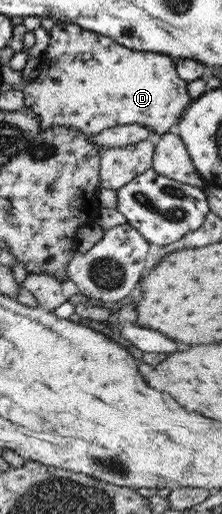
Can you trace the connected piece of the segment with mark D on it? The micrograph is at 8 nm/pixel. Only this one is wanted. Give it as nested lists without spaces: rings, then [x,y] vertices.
[[[57,22],[50,29],[49,41],[40,55],[38,76],[21,87],[23,105],[39,118],[42,128],[66,126],[85,135],[124,124],[141,124],[151,128],[152,140],[174,130],[174,124],[187,107],[186,84],[175,70],[175,60],[165,54],[130,50],[110,37],[84,30],[79,26]]]

